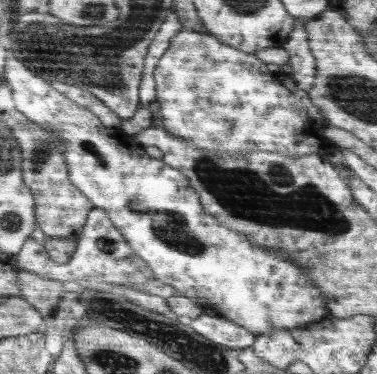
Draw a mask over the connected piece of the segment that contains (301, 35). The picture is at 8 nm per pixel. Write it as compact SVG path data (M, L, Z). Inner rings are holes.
M295 19L295 28L289 35L284 49L289 53L288 62L293 68L292 80L301 89L308 90L316 80L316 60L309 48L305 23L307 21Z

